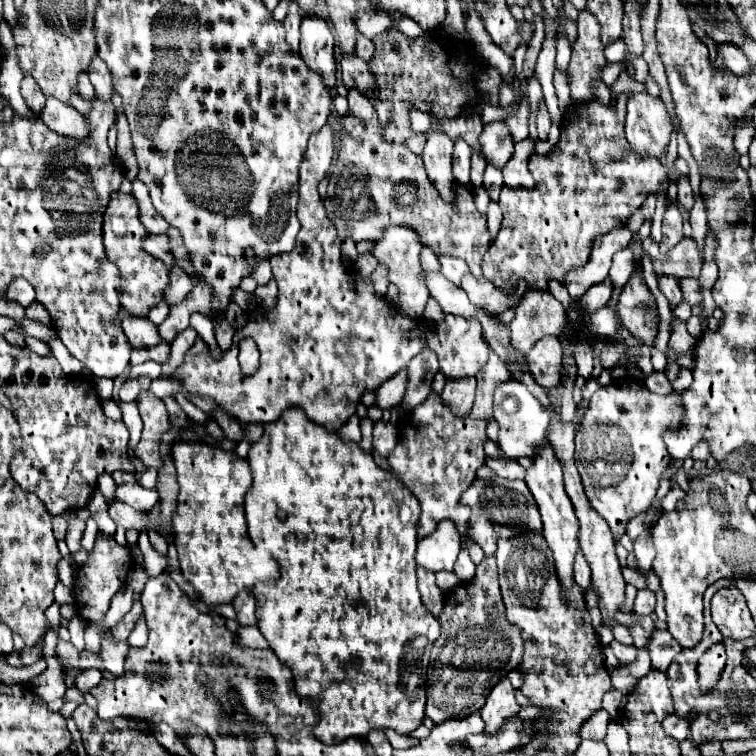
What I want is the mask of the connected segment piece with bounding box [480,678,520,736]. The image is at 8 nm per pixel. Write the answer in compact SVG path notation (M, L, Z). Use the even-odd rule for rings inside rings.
M502 678L490 692L484 708L480 710L480 716L484 720L484 734L494 736L502 730L502 724L508 722L510 718L516 716L520 710L516 698L514 698L514 688L508 678Z

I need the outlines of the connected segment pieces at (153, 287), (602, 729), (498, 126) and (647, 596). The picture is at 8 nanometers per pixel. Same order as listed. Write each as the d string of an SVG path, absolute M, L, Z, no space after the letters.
M116 192L104 212L104 246L108 260L120 268L120 304L134 316L146 316L158 302L162 302L162 290L168 284L168 268L164 262L142 250L146 236L148 232L144 232L144 226L140 224L134 196Z
M598 710L594 712L580 728L580 736L582 738L593 738L595 741L602 741L606 736L606 726L610 722L610 716L606 710Z
M504 122L486 124L484 132L480 136L480 144L486 154L486 162L494 164L498 168L504 168L506 162L514 154L514 140L512 140L510 130Z
M648 588L638 590L638 596L634 600L634 614L644 616L644 614L652 614L656 608L656 594Z

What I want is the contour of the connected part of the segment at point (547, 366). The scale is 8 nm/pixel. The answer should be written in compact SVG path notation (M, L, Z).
M546 336L544 340L538 340L536 346L526 354L526 360L536 384L546 388L560 384L562 344L556 336Z

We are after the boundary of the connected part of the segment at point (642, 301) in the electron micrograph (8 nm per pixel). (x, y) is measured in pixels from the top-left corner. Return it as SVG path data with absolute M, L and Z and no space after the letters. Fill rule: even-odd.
M634 272L628 284L620 292L618 300L618 316L624 326L646 346L654 346L656 340L656 300L644 280Z

